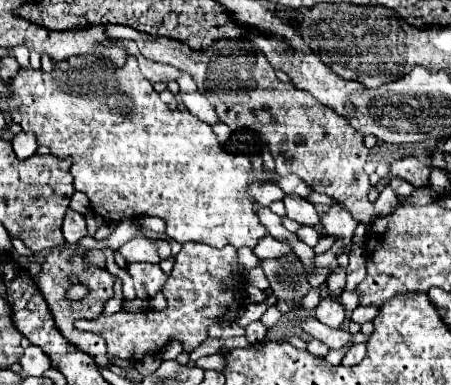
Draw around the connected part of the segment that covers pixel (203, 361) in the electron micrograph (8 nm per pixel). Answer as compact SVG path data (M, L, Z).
M213 355L213 357L201 357L201 359L197 359L195 361L195 365L197 367L201 367L201 369L223 369L225 367L225 357L223 355Z

